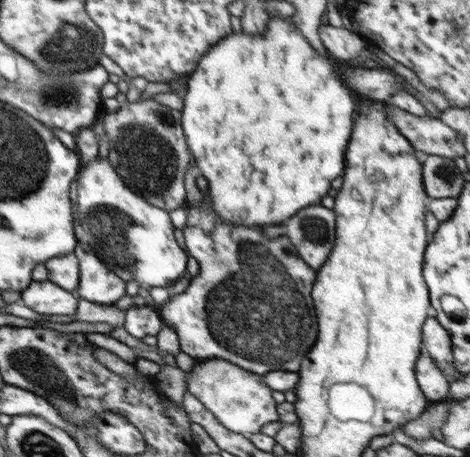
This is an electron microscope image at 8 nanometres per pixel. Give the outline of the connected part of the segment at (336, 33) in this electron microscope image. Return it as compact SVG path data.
M323 23L319 36L328 54L339 60L351 60L367 48L367 42L358 33L351 33L343 26L332 27L329 23Z

